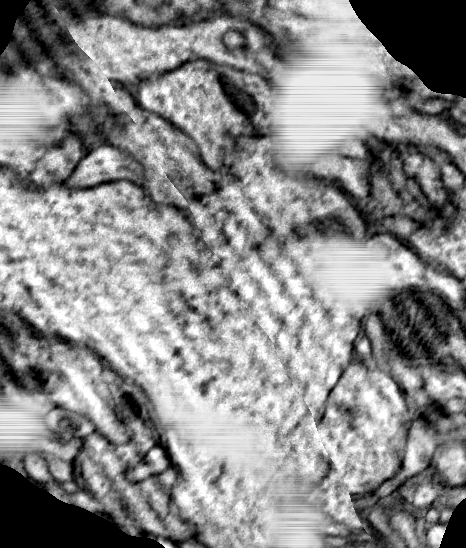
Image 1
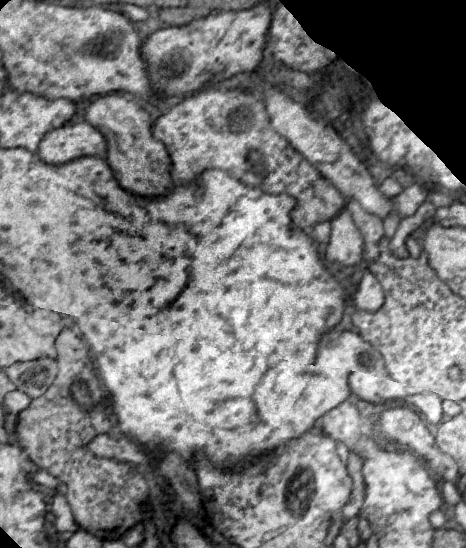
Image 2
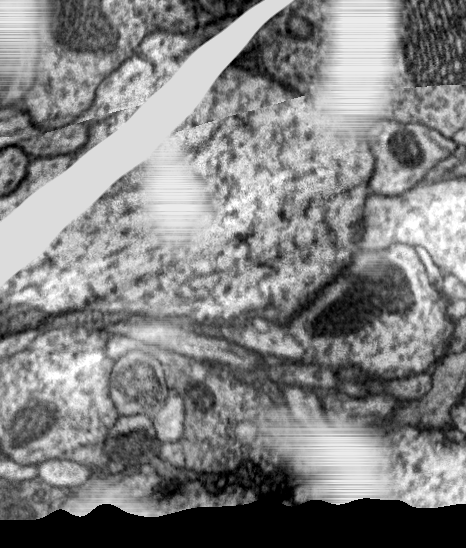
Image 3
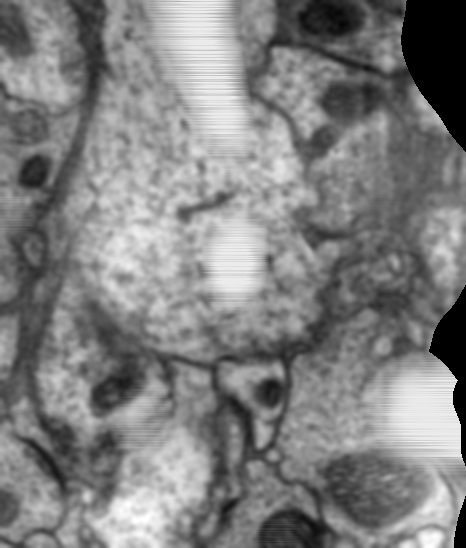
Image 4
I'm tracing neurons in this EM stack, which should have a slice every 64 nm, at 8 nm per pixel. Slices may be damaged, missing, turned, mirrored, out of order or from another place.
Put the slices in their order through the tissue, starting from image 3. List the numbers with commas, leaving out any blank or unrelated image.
3, 4, 2, 1

